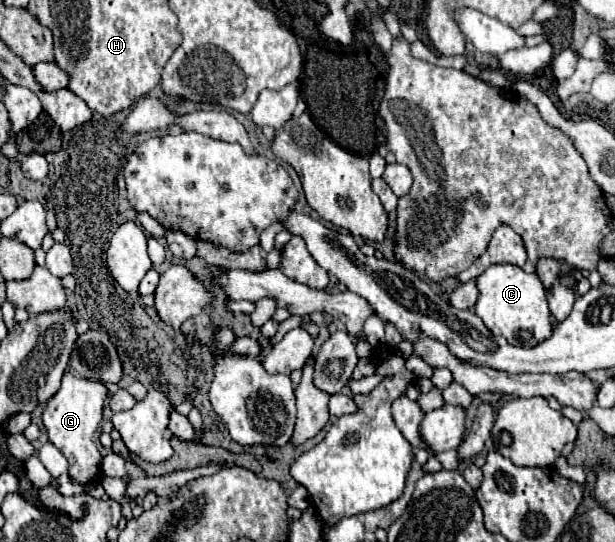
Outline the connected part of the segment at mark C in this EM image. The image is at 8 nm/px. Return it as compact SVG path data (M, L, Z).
M511 263L491 265L481 277L475 279L479 289L479 299L475 303L475 313L483 319L493 335L505 337L511 345L531 347L549 339L553 329L553 319L547 307L547 295L543 283L535 273L527 273Z

